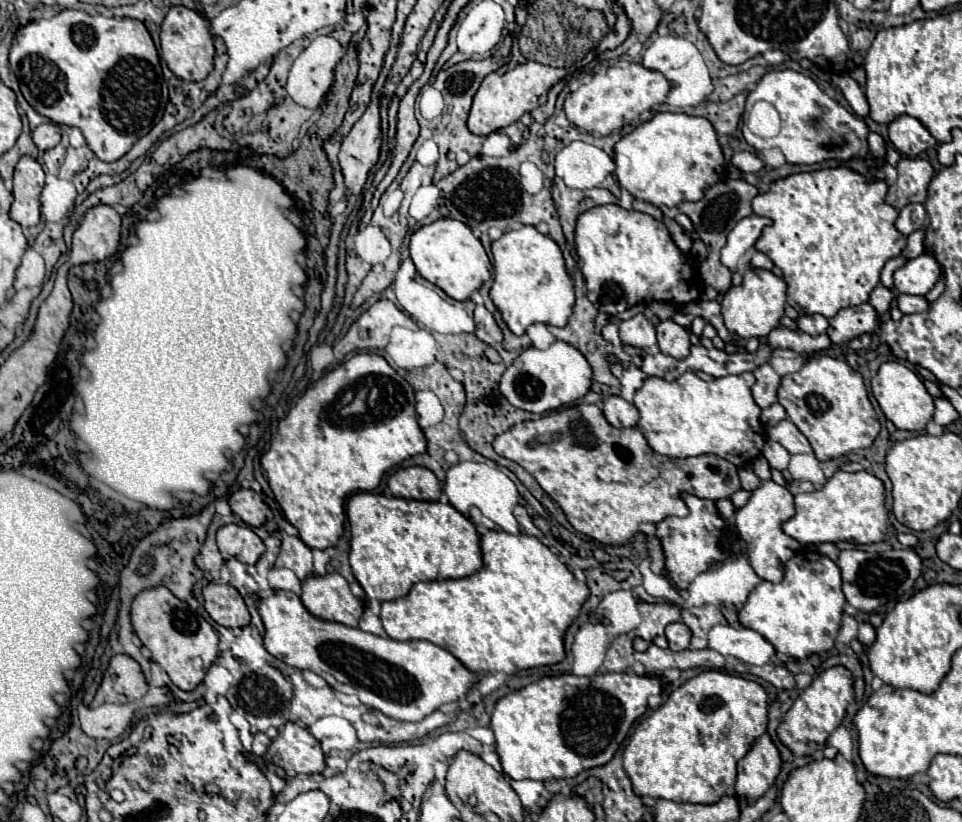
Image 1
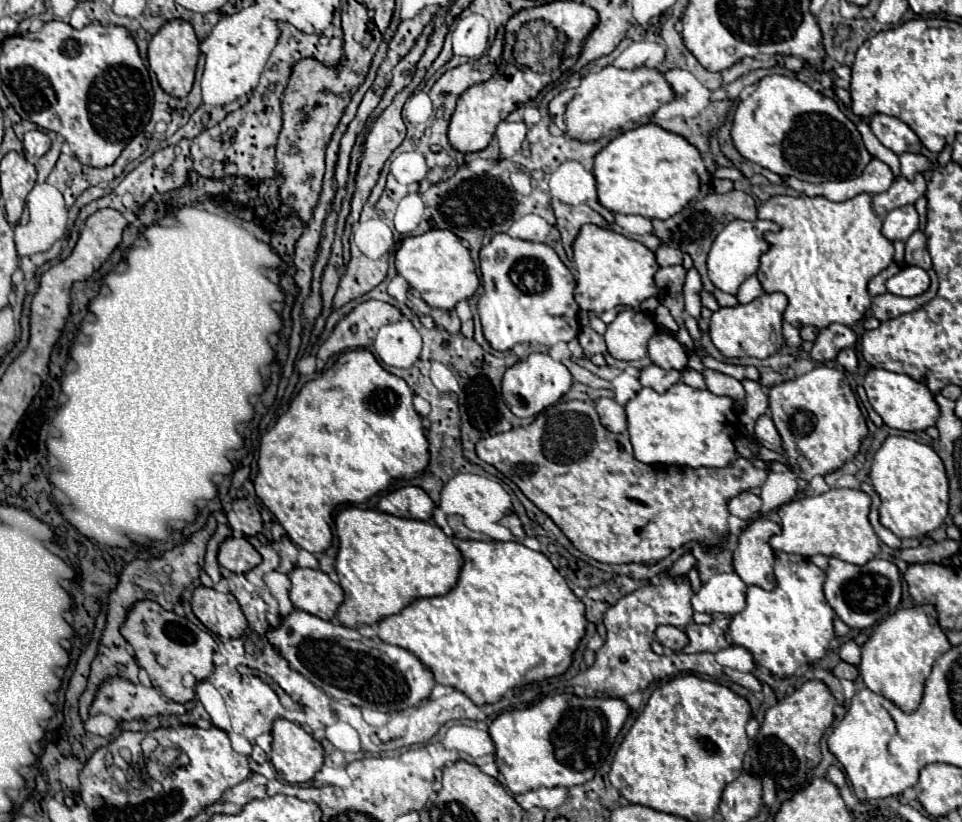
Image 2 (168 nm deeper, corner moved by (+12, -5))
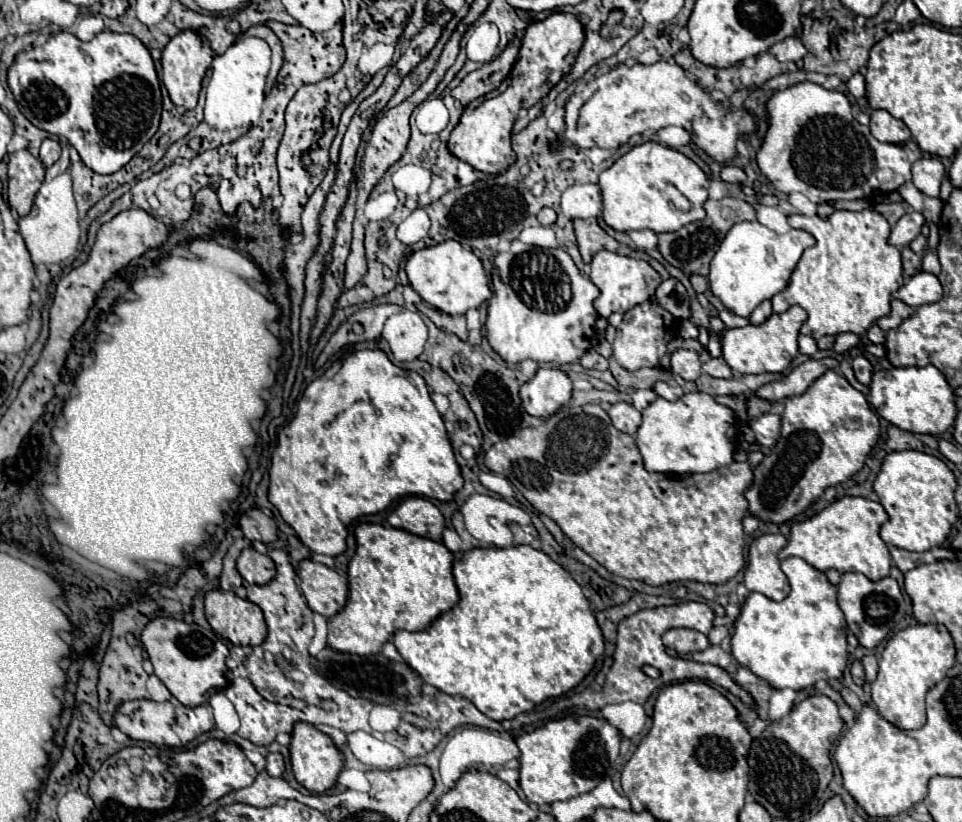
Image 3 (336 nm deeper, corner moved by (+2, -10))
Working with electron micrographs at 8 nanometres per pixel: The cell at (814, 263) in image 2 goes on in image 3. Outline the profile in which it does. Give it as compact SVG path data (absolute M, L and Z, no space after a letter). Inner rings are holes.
M874 209L834 211L826 219L822 219L818 215L812 215L812 217L788 215L788 225L794 229L808 231L816 239L816 245L802 253L800 261L796 263L796 267L788 279L786 289L772 297L772 307L776 313L786 311L790 305L800 305L808 313L808 319L804 321L800 331L814 339L818 339L822 335L840 335L840 333L864 335L870 329L870 325L876 323L876 319L890 315L892 293L896 293L898 287L902 287L904 277L902 277L900 251L888 243L890 225L882 215L878 215L878 211L874 211Z

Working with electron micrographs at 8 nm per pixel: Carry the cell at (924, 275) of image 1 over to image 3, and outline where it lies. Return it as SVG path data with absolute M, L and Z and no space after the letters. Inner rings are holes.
M920 271L914 277L910 277L896 293L896 299L904 301L910 307L920 307L926 303L936 303L942 299L942 285L936 275Z

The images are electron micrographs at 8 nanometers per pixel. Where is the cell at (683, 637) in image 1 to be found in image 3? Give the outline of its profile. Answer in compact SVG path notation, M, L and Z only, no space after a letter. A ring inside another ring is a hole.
M670 629L662 635L664 639L664 645L680 655L686 655L686 653L694 653L694 651L704 651L710 641L704 633L698 633L694 629Z

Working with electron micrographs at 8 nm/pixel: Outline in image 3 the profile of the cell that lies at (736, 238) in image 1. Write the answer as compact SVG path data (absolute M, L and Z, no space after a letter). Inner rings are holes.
M758 221L736 223L720 243L710 263L710 275L708 275L710 289L714 295L722 299L724 307L734 311L736 315L750 317L750 313L764 299L772 299L776 293L780 293L786 287L790 273L798 263L802 251L812 245L814 237L800 229L790 229L788 233L780 235L760 225Z

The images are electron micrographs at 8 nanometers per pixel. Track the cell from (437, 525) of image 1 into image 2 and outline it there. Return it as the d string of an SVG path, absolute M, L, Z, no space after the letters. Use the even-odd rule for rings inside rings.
M350 506L336 518L336 534L340 540L336 572L346 592L336 618L346 628L374 626L414 600L444 596L458 582L462 556L436 524Z

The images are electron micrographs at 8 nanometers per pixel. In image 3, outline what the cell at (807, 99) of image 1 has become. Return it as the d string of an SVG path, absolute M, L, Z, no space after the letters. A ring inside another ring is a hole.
M802 81L784 91L776 91L766 101L766 111L768 111L768 129L756 153L758 167L778 191L784 193L800 191L812 203L822 203L832 199L862 199L862 197L868 199L878 193L896 191L902 183L910 181L910 167L916 159L922 157L916 143L890 145L874 139L870 129L860 125L852 117L852 107L846 95L838 91L828 91L812 81Z

